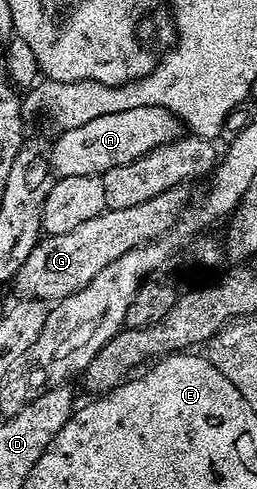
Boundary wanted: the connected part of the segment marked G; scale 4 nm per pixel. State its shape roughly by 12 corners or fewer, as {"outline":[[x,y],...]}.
{"outline":[[184,186],[41,237],[16,294],[79,293],[139,244],[168,234]]}

